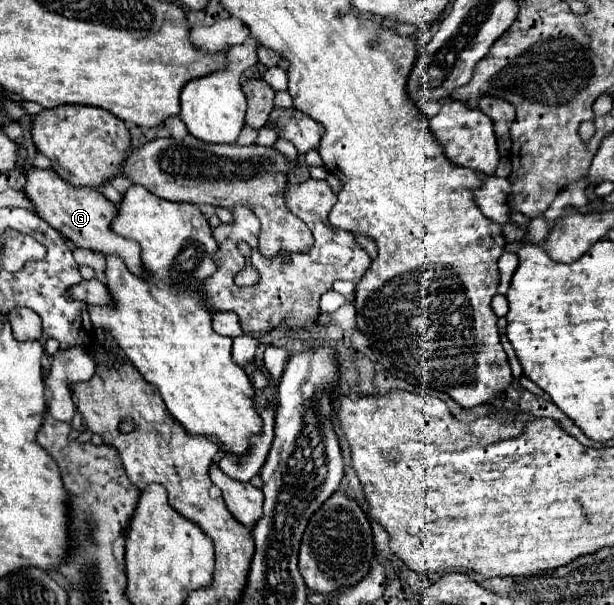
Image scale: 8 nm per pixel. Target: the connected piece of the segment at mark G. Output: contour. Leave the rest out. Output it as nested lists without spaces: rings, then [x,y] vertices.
[[[31,169],[25,175],[25,185],[23,185],[25,195],[33,203],[35,213],[45,219],[53,229],[57,229],[65,239],[73,241],[77,247],[101,251],[101,253],[115,253],[121,255],[127,267],[135,273],[143,273],[141,259],[139,259],[139,243],[123,239],[115,235],[109,225],[111,219],[115,217],[115,205],[107,201],[97,189],[93,187],[73,187],[69,181],[65,181],[61,175],[57,175],[53,169]]]

